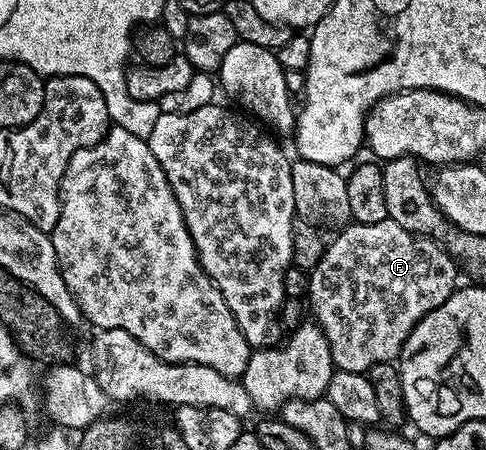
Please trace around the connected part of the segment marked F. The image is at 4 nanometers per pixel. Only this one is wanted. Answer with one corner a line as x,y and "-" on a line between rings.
389,217
384,218
379,224
359,224
358,222
353,222
345,226
336,236
338,238
334,242
332,239
326,245
323,260
319,260
317,267
309,274
307,302
311,307
312,317
315,319
317,325
323,328
323,332
327,336
327,342
331,344
331,356
333,357
334,367
338,370
363,374
375,364
383,364
384,362
396,363
400,359
401,350
405,347
405,341
411,336
413,329
432,310
444,304
451,297
454,290
458,289
459,281
457,282
457,274
459,275
459,266
454,259
450,258
448,250
438,245
434,239
407,232
407,228
395,224

